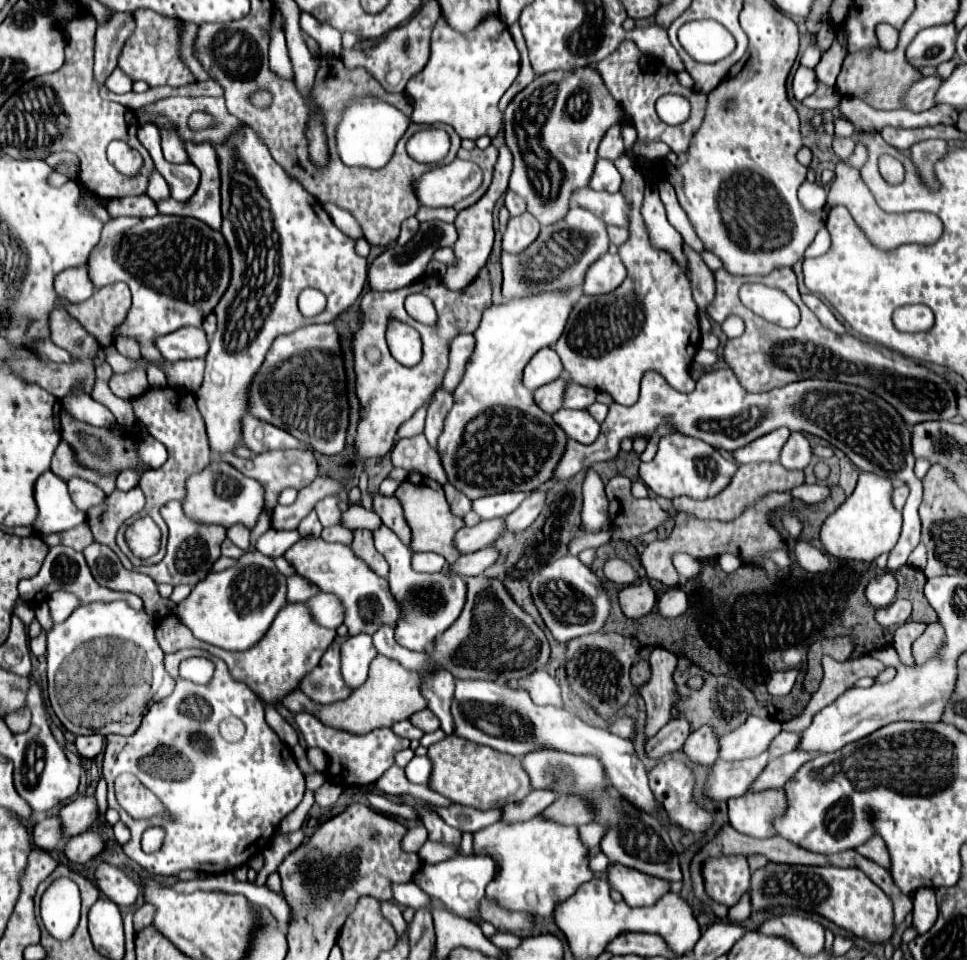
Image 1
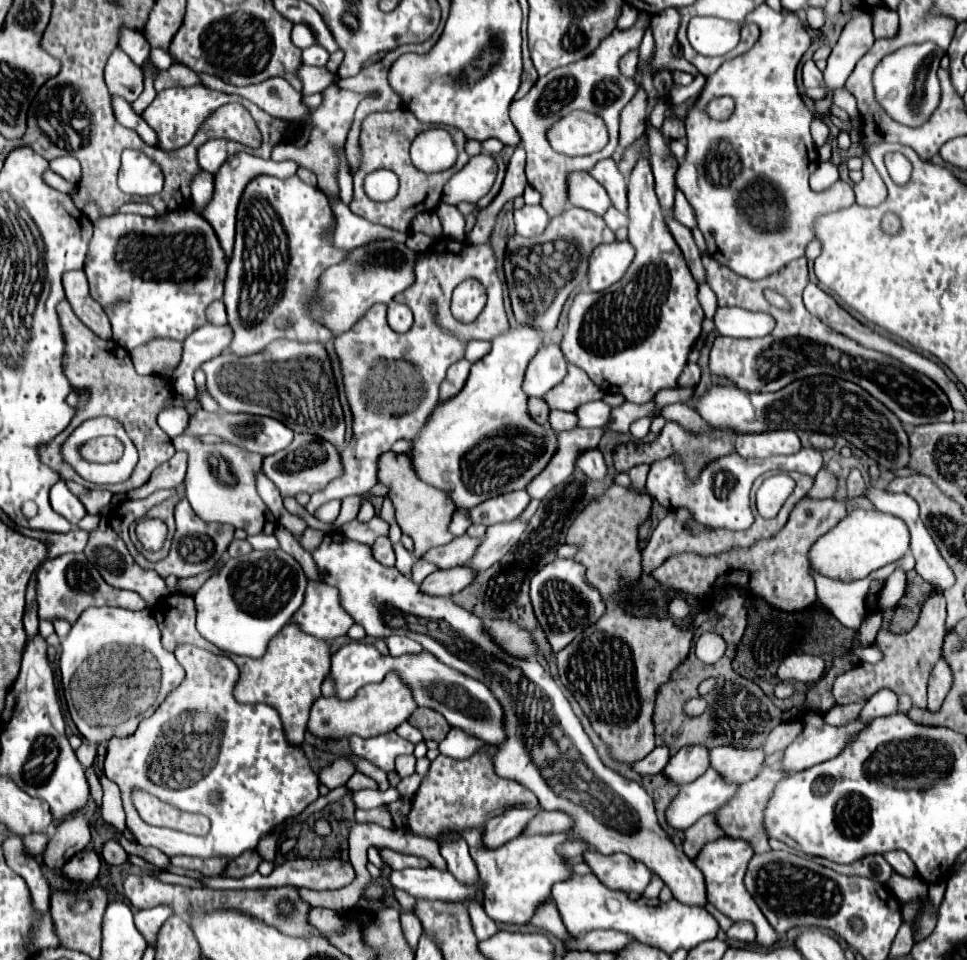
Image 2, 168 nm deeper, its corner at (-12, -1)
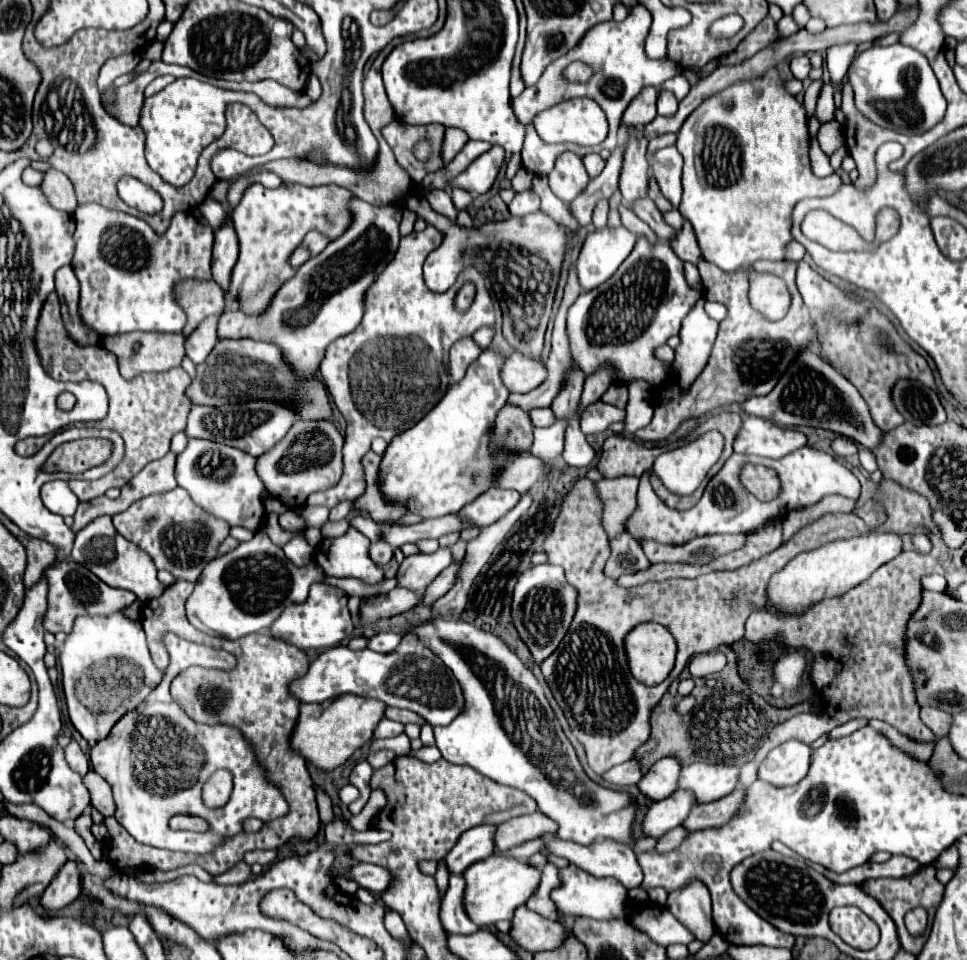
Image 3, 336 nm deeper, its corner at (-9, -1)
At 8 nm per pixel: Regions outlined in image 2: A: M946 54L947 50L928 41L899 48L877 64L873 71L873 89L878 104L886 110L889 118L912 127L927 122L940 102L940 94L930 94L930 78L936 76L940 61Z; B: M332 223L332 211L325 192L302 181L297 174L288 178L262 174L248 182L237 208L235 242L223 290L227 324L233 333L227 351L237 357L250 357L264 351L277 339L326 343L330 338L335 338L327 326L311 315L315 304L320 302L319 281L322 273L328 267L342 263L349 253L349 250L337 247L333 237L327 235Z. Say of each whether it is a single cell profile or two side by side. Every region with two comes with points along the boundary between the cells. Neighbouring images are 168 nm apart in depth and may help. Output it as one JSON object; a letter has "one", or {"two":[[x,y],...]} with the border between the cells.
{"A":"one","B":"one"}

